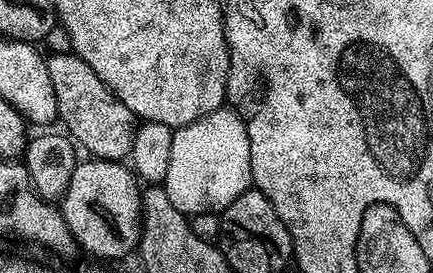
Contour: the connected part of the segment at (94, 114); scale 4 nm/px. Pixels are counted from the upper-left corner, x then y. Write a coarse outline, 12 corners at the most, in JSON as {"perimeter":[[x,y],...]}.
{"perimeter":[[77,54],[46,63],[65,133],[129,159],[134,113]]}

